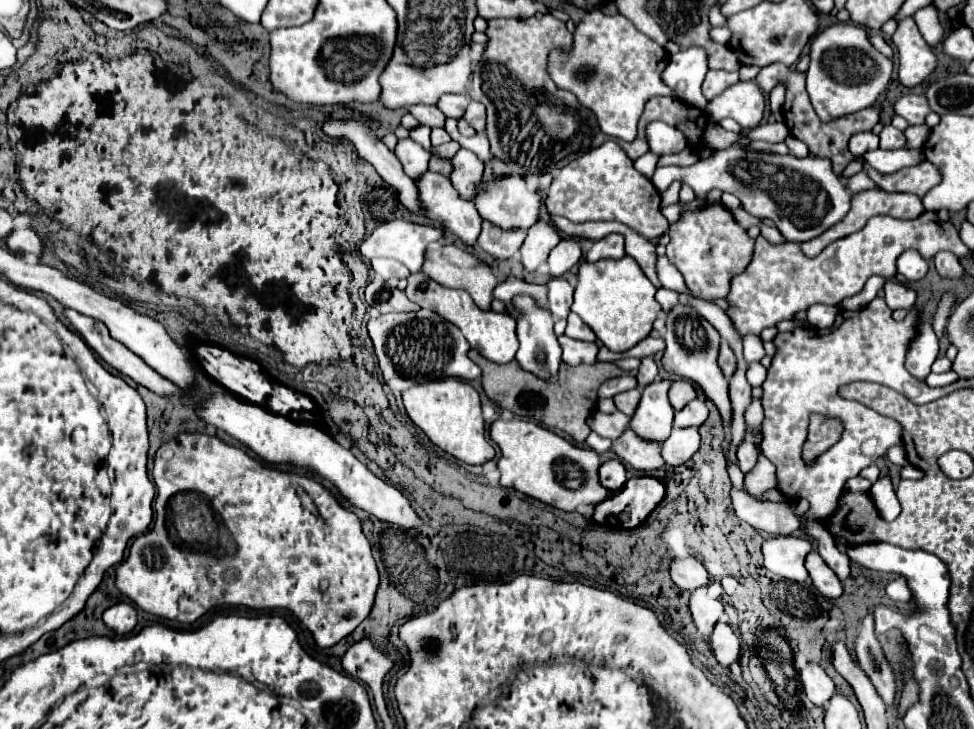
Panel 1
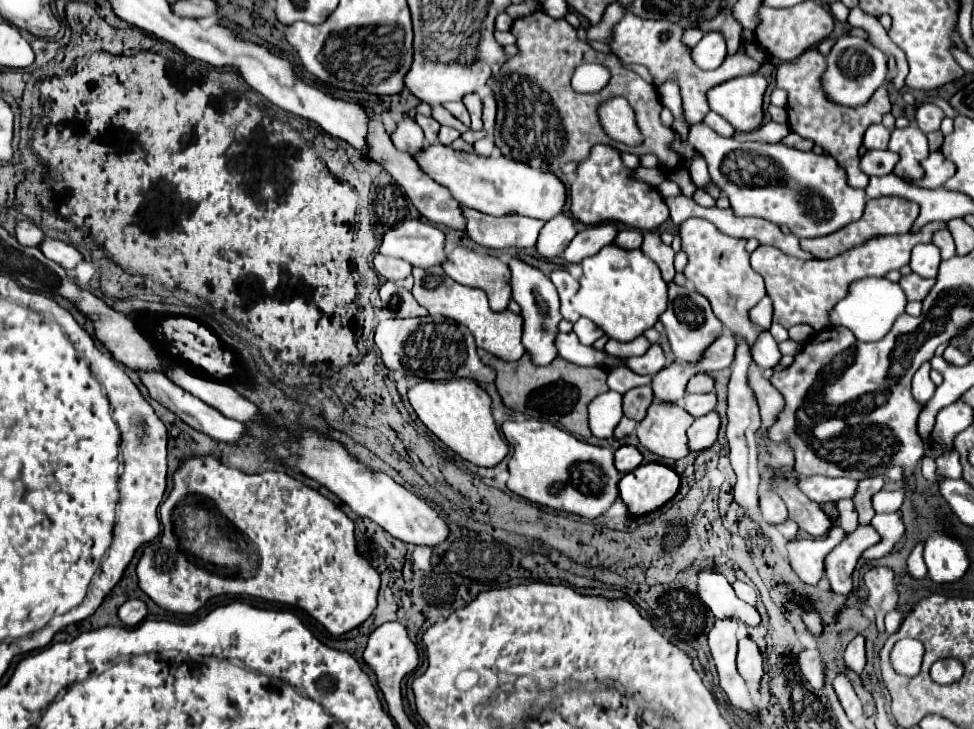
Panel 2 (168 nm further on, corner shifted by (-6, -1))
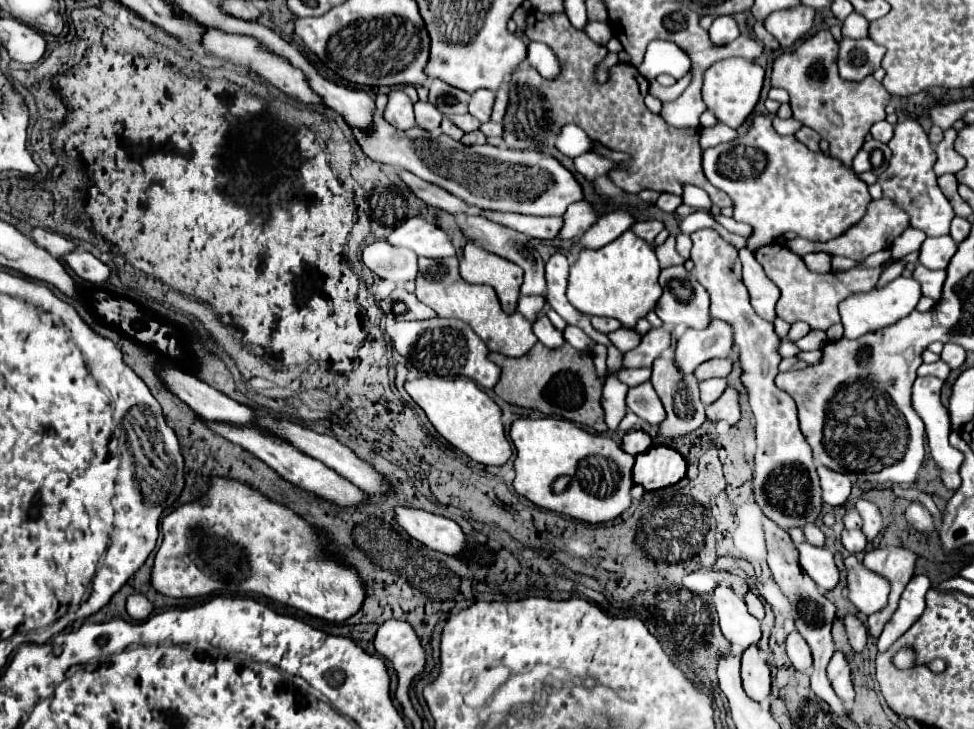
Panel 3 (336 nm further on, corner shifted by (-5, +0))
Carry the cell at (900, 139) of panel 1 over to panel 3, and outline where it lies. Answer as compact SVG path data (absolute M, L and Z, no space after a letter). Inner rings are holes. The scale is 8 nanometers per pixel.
M901 120L895 124L895 136L887 144L893 152L889 168L877 176L877 184L883 190L883 196L893 200L901 210L905 210L911 218L911 226L923 230L927 236L943 236L949 232L949 224L955 216L949 200L937 186L937 174L933 164L937 154L933 152L929 138L919 122Z

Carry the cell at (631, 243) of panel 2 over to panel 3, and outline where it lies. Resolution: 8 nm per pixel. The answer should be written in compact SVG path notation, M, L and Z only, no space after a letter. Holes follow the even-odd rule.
M645 220L645 222L637 222L633 228L631 228L635 234L639 234L639 238L647 240L649 244L655 240L655 236L665 230L665 224L659 222L659 220Z

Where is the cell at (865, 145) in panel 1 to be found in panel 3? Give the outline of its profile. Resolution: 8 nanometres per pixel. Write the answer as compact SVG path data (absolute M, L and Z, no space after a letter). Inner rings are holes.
M881 120L881 122L873 124L873 128L871 128L871 136L873 136L875 140L889 142L891 136L893 136L893 124L889 124L887 120Z

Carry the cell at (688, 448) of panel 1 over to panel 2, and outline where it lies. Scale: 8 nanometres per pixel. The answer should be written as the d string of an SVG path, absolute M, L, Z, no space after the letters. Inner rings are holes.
M714 411L696 419L688 429L688 451L700 453L708 449L716 441L718 427L720 427L720 417Z

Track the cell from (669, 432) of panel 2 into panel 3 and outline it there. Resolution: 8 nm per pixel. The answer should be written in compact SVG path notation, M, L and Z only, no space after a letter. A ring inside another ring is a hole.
M661 356L653 362L653 376L651 376L651 384L655 386L665 410L667 410L667 418L665 422L659 424L659 434L663 436L683 436L689 434L691 430L697 430L705 420L705 406L699 398L699 382L695 378L685 378L683 372L679 370L679 366L675 364L673 358Z

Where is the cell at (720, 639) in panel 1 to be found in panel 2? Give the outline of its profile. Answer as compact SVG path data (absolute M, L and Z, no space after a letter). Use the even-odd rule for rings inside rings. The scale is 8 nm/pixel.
M750 637L738 639L738 673L744 677L750 689L758 689L762 679L762 653Z

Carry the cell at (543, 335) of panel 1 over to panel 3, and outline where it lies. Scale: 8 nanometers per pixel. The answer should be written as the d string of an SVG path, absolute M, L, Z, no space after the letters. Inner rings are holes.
M465 216L463 224L461 224L461 232L467 240L473 240L477 242L481 248L489 250L489 252L495 252L511 262L515 262L517 266L521 266L525 270L525 282L521 286L521 294L543 294L547 292L547 284L545 284L545 262L541 260L539 252L535 250L535 246L531 244L531 238L513 230L513 228L507 228L503 224L497 224L497 222L491 222L487 216Z

